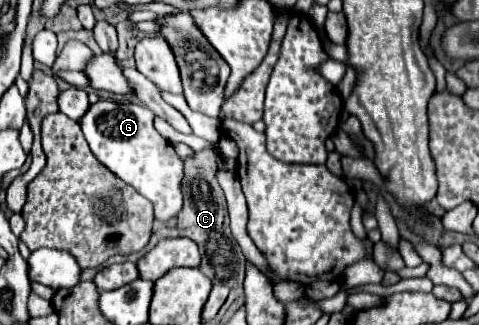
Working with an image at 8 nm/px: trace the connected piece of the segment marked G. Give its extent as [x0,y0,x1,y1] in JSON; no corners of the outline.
[81,101,185,223]

